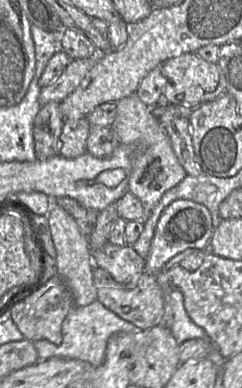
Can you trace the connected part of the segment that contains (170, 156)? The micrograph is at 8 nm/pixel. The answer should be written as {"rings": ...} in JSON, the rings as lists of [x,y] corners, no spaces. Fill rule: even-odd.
{"rings":[[[137,93],[131,94],[116,102],[116,118],[112,125],[120,144],[136,146],[133,151],[129,193],[137,197],[149,211],[154,209],[166,191],[179,184],[187,175],[153,108],[143,103]]]}

